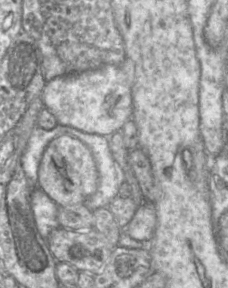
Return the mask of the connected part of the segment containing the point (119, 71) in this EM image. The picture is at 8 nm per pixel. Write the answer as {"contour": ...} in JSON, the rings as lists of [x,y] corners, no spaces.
{"contour":[[[126,58],[118,65],[108,64],[93,70],[55,77],[45,83],[41,98],[44,107],[55,116],[58,124],[109,137],[121,131],[122,126],[132,118],[133,82],[134,63]]]}

